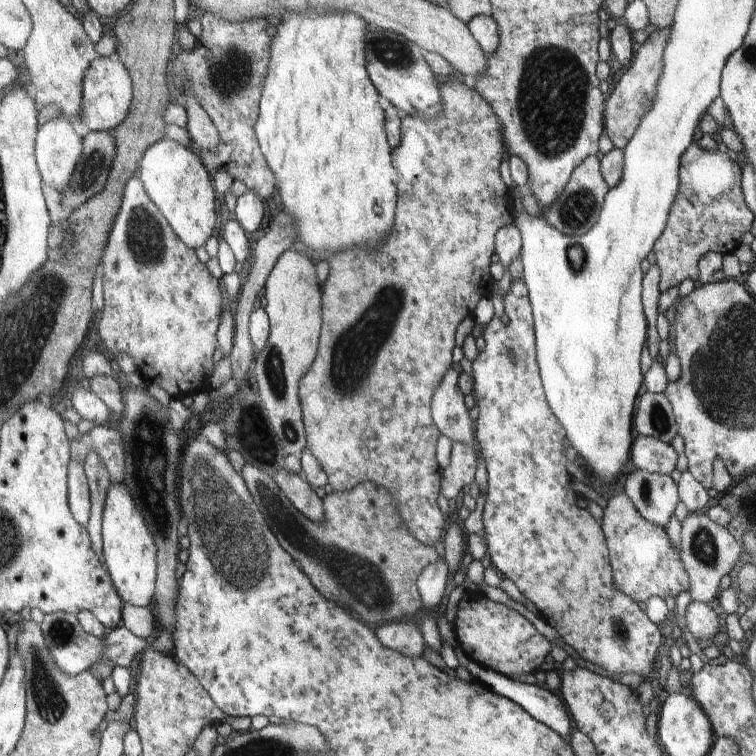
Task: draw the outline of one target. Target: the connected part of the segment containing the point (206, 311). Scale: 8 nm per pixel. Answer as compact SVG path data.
M136 177L130 178L126 182L124 194L122 195L122 204L120 205L118 216L112 224L112 230L108 235L108 242L106 242L106 248L102 252L102 260L99 269L99 275L102 277L103 284L103 297L104 297L104 309L100 314L100 322L98 322L98 333L95 336L94 343L99 346L112 360L113 357L118 358L120 354L126 354L132 358L132 362L136 364L136 370L138 370L148 384L158 384L170 398L181 399L185 396L193 395L197 392L211 392L211 378L213 368L215 367L212 361L212 354L216 352L217 346L217 330L218 324L220 324L220 316L222 316L222 306L224 306L224 300L222 300L222 292L220 292L221 279L216 279L213 276L204 263L202 263L194 249L188 248L187 244L184 244L174 234L174 230L159 208L150 200L148 194L142 186L142 181Z

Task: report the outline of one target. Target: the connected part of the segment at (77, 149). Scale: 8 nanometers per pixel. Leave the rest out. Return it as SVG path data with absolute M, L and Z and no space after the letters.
M65 117L48 120L46 124L39 126L35 138L35 159L42 182L62 194L68 188L68 184L72 182L74 168L76 168L83 150L82 137L76 133L72 122Z

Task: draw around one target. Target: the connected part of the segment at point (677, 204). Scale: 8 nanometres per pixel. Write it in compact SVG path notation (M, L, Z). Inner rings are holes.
M693 142L680 158L680 186L676 192L676 198L672 202L672 208L668 214L666 228L654 243L653 251L656 255L656 265L660 269L660 292L668 288L678 287L684 280L698 282L698 261L709 252L728 254L741 244L740 238L746 232L750 232L755 216L746 206L746 197L742 194L741 187L741 162L734 162L726 153L719 150L710 152Z

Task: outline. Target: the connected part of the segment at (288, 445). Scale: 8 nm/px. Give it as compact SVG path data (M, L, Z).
M300 247L284 251L265 282L266 316L269 320L268 344L258 352L254 376L258 394L276 438L288 456L298 457L306 449L306 435L298 398L298 382L314 362L321 334L321 282L309 253Z

